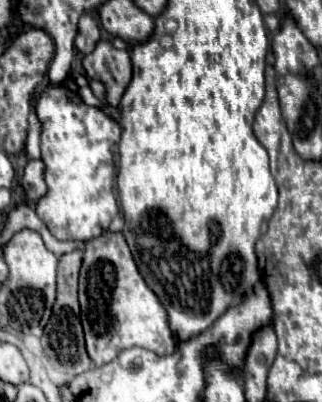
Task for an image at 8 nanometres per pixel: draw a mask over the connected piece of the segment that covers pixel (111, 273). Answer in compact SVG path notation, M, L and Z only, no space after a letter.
M107 231L87 243L79 275L79 301L85 345L95 367L105 365L107 361L115 359L117 353L133 345L153 349L157 355L173 355L179 349L177 339L169 327L167 311L135 267L133 255L127 247L123 233Z

